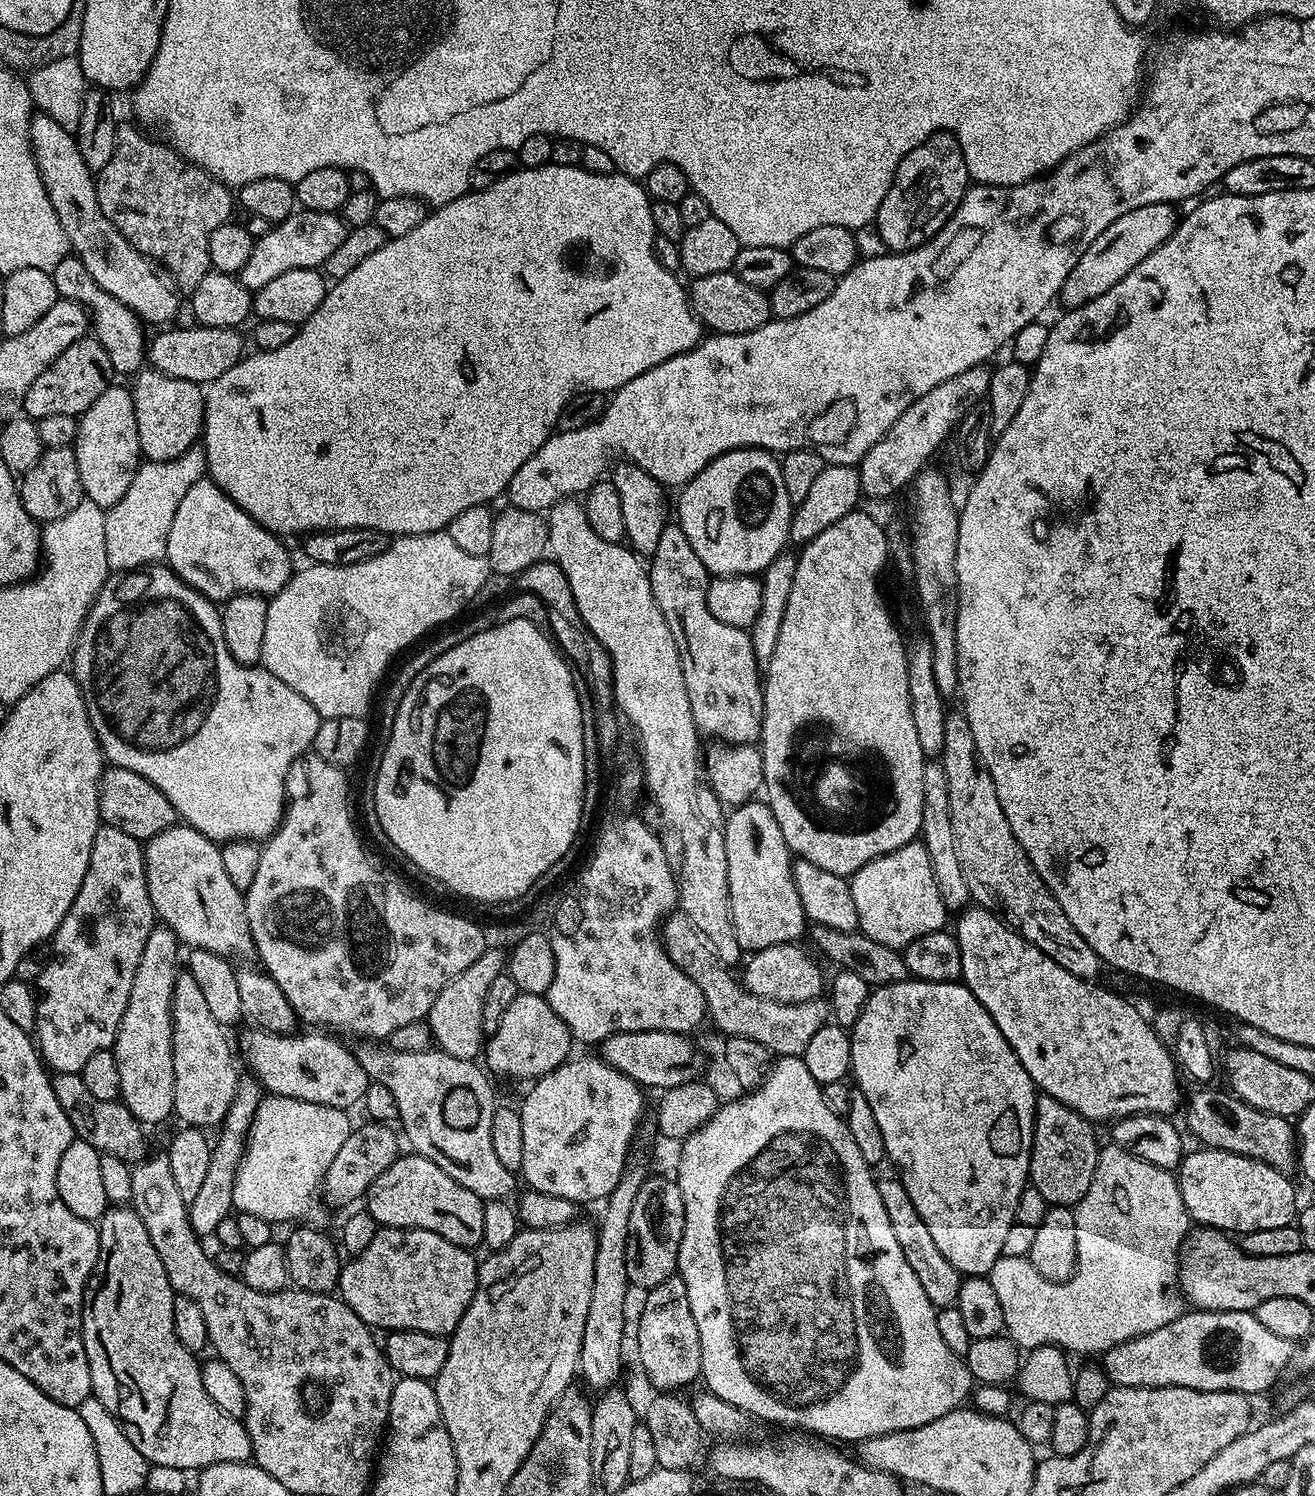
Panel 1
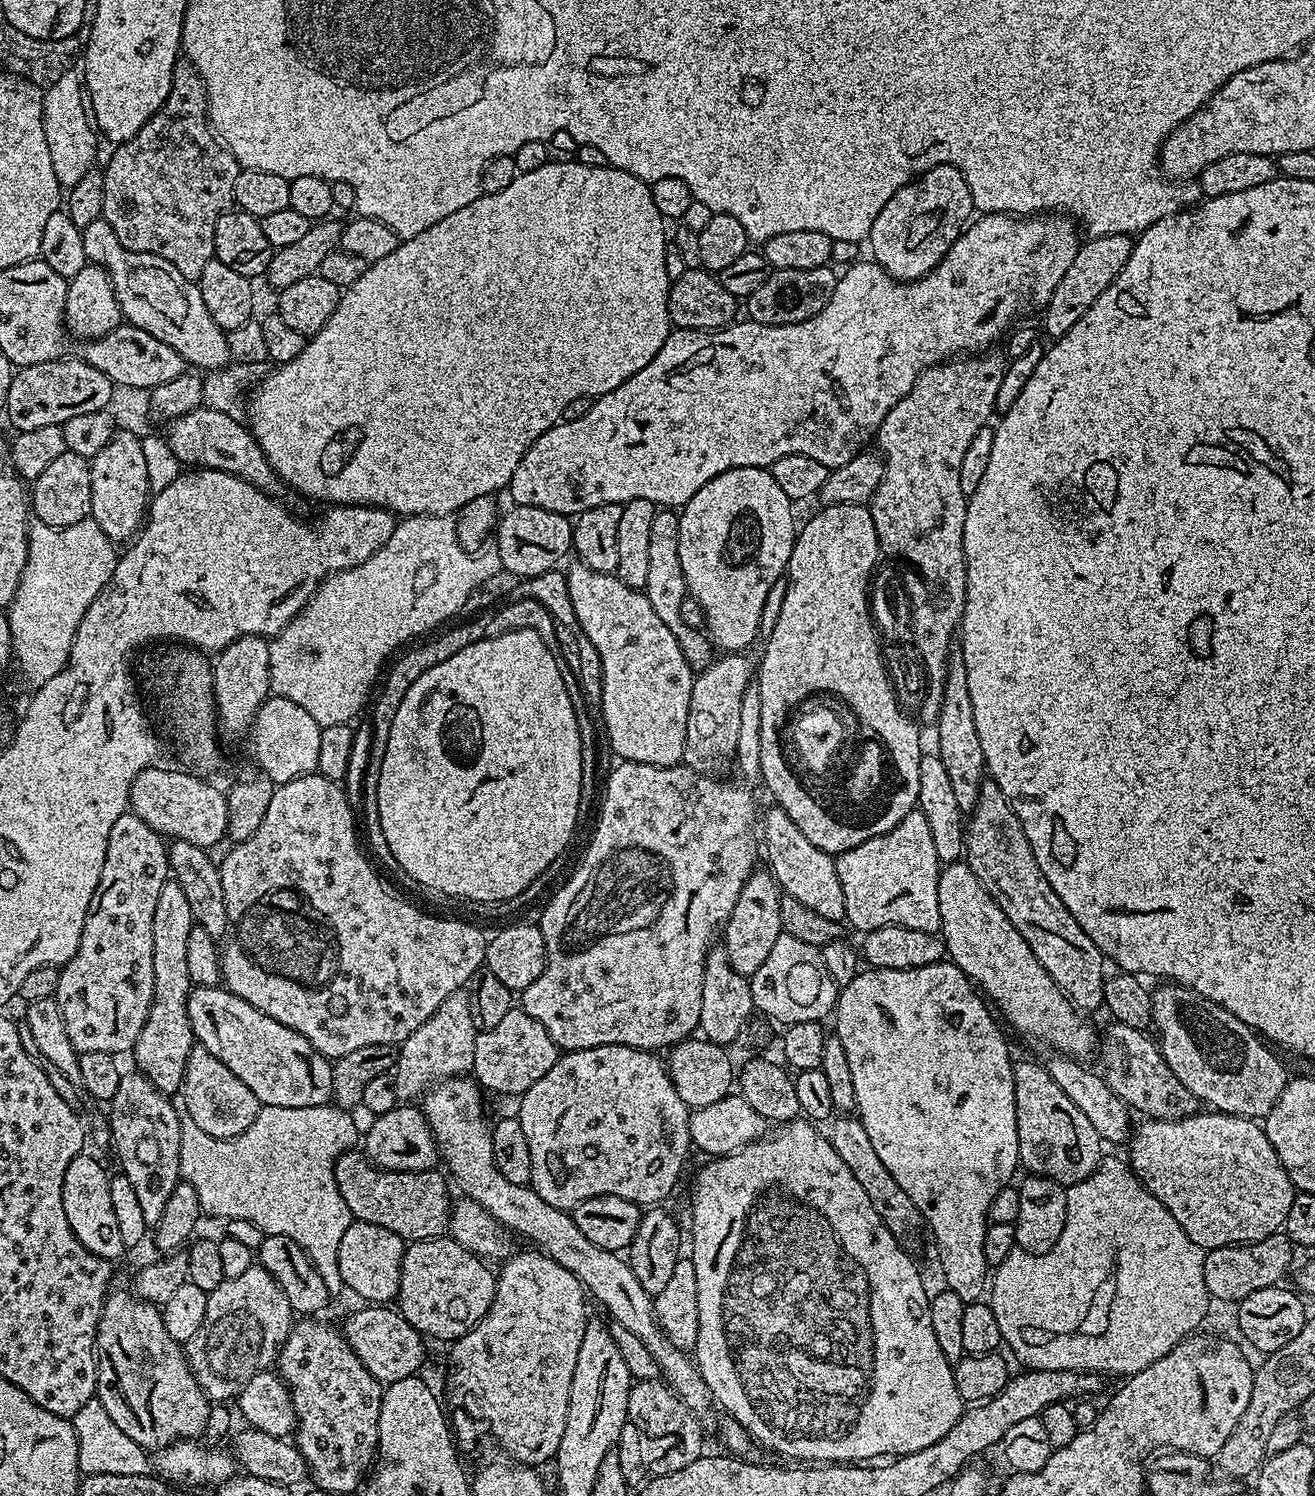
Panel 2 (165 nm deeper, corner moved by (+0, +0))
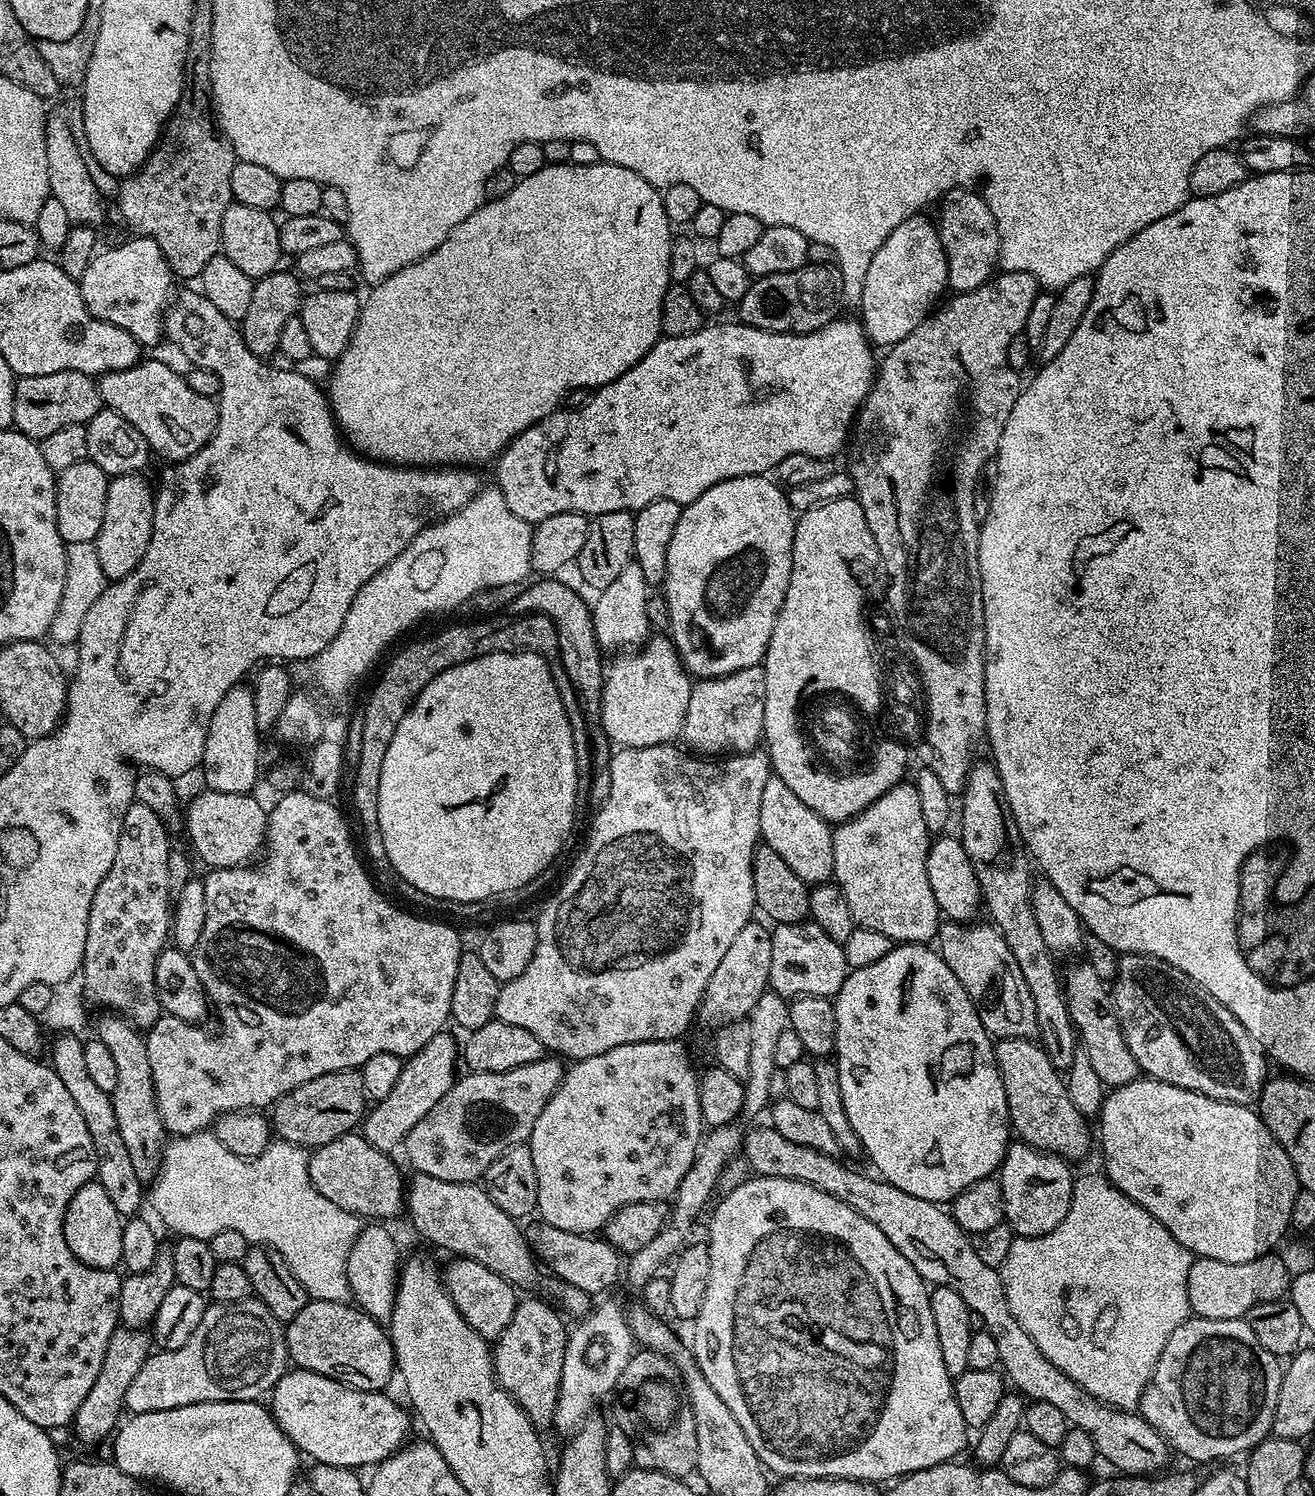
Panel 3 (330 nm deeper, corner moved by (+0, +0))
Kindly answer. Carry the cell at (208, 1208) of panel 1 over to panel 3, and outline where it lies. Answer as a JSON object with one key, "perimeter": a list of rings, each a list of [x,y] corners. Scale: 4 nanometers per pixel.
{"perimeter":[[[118,1326],[114,1334],[110,1334],[106,1358],[102,1358],[102,1370],[98,1370],[94,1386],[90,1386],[86,1399],[82,1401],[82,1406],[78,1406],[78,1414],[70,1425],[75,1443],[96,1444],[99,1440],[107,1441],[115,1433],[122,1420],[120,1412],[125,1411],[126,1390],[130,1390],[130,1382],[134,1382],[138,1370],[142,1370],[142,1362],[146,1362],[153,1351],[154,1341],[145,1329]]]}

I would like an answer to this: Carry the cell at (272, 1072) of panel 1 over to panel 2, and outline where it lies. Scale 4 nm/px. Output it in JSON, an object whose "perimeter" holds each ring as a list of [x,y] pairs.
{"perimeter":[[[223,986],[193,987],[188,1013],[195,1043],[210,1050],[260,1100],[261,1105],[317,1108],[332,1100],[333,1061],[324,1056],[302,1034],[282,1026],[270,1014],[262,1014],[250,1002]]]}

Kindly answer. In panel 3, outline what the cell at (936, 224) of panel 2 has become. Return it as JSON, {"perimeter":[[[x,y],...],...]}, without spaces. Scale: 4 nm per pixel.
{"perimeter":[[[917,214],[911,216],[910,218],[906,218],[906,222],[902,222],[902,226],[894,226],[894,234],[890,234],[890,238],[886,238],[886,242],[882,242],[882,246],[878,246],[878,250],[874,254],[874,258],[872,259],[872,261],[870,261],[870,270],[866,270],[866,282],[864,283],[864,285],[862,286],[862,290],[860,291],[860,306],[858,309],[858,316],[864,325],[865,336],[868,337],[869,341],[871,341],[873,345],[879,346],[879,344],[884,344],[883,346],[891,346],[898,343],[902,338],[906,338],[906,334],[910,334],[910,330],[914,330],[916,327],[919,326],[920,323],[923,322],[923,320],[925,320],[927,316],[930,315],[930,313],[933,311],[934,305],[937,303],[937,301],[935,302],[935,300],[938,299],[939,296],[943,294],[943,292],[946,292],[946,289],[948,288],[948,271],[946,270],[946,254],[942,250],[942,242],[940,241],[940,236],[936,233],[935,223],[933,223],[931,219],[928,221],[926,217],[927,215]]]}

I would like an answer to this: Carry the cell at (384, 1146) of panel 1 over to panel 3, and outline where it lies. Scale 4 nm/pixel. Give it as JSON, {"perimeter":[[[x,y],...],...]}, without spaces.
{"perimeter":[[[545,1055],[543,1060],[530,1062],[526,1066],[518,1066],[514,1070],[501,1072],[468,1072],[461,1075],[455,1084],[442,1094],[442,1102],[406,1134],[402,1152],[408,1155],[410,1163],[419,1174],[430,1174],[430,1178],[442,1178],[442,1182],[462,1182],[470,1184],[479,1181],[488,1169],[506,1150],[519,1144],[527,1144],[532,1137],[534,1122],[538,1122],[538,1114],[546,1110],[546,1102],[558,1090],[566,1071],[563,1059],[555,1055]]]}

